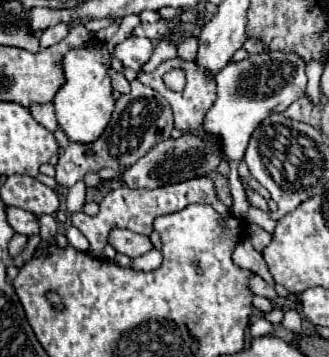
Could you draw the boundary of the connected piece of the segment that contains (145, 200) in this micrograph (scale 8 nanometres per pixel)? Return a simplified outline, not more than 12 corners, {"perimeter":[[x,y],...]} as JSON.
{"perimeter":[[210,177],[156,189],[110,191],[96,217],[72,225],[100,257],[112,227],[150,235],[154,219],[206,203],[224,225],[232,217]]}

